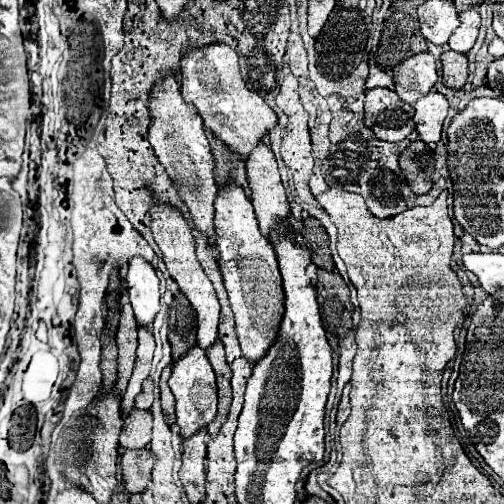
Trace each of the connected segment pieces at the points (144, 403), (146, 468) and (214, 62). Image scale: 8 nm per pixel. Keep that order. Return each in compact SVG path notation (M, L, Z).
M147 378L143 382L143 390L141 394L135 398L135 408L143 408L143 410L149 410L153 404L153 382Z
M125 450L121 456L121 474L123 484L129 494L143 492L147 488L147 482L151 480L151 468L153 468L153 454L149 450Z
M211 44L183 54L181 60L181 94L183 100L197 108L205 128L211 130L231 152L247 160L249 154L279 128L275 110L253 90L247 88L239 70L239 56L227 44Z

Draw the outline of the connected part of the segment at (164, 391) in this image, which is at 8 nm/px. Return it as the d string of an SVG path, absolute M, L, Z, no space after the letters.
M167 366L161 374L161 382L159 382L159 388L161 388L161 408L163 408L163 414L165 414L165 422L167 424L173 424L175 422L175 398L167 386L167 380L171 376L171 366Z

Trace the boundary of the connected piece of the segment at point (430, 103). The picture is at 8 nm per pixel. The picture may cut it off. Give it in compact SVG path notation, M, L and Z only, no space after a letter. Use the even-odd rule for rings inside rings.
M431 90L415 104L415 126L419 130L419 138L433 146L441 138L441 126L449 112L449 102L443 94Z

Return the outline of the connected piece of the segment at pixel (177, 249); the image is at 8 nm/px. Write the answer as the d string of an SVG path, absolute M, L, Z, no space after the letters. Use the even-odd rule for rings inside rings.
M155 206L151 210L151 218L153 218L151 232L153 232L157 246L163 252L163 262L165 262L171 278L177 282L177 286L181 288L181 292L187 296L187 300L191 302L191 306L197 312L197 346L203 350L209 350L219 338L217 324L219 324L221 306L219 306L219 300L217 300L217 294L215 294L211 280L205 276L205 272L203 272L203 268L195 256L195 250L193 250L195 242L191 236L191 228L183 220L179 210L169 208L169 206Z

